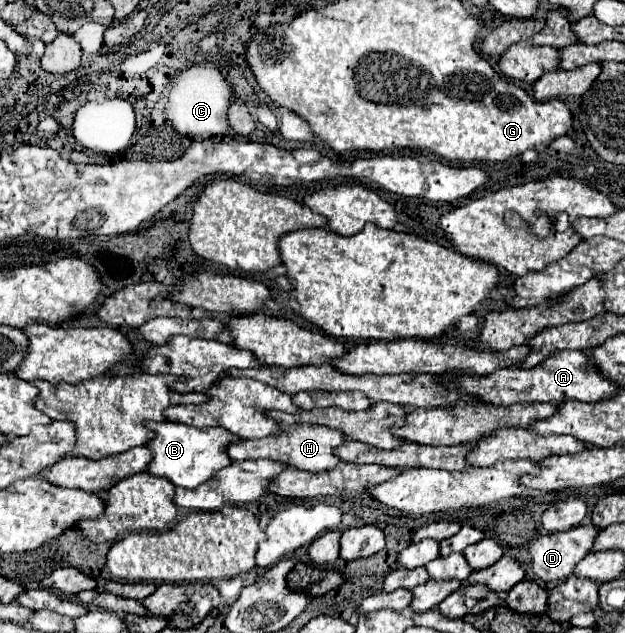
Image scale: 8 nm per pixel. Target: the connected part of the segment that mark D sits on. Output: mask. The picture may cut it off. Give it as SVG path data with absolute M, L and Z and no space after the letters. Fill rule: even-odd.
M580 525L576 529L550 533L532 541L528 545L528 553L534 577L544 583L568 579L574 565L588 555L598 531L600 529L594 525Z

